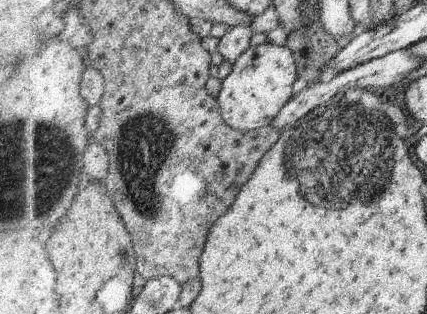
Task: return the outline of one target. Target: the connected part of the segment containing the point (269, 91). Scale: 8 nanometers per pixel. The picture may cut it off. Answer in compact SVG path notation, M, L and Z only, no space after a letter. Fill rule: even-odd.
M266 42L251 47L235 64L233 72L224 80L219 96L224 119L237 130L254 131L273 124L285 104L292 98L293 82L298 80L293 52Z

